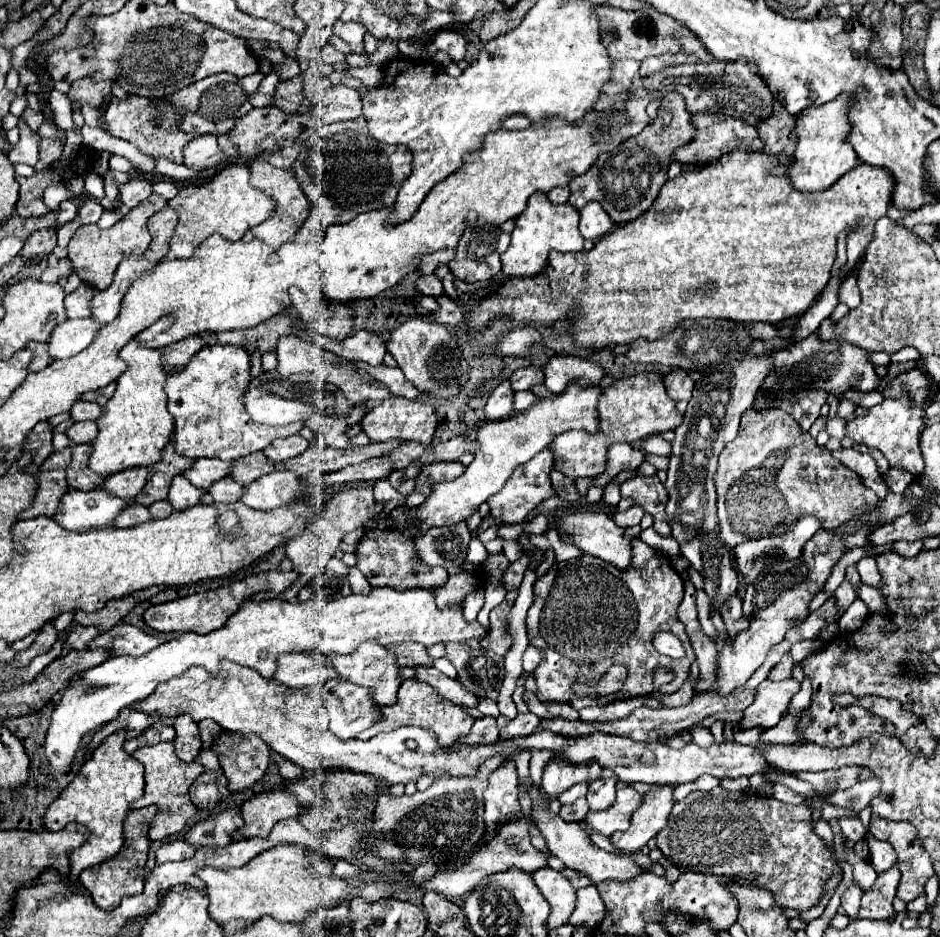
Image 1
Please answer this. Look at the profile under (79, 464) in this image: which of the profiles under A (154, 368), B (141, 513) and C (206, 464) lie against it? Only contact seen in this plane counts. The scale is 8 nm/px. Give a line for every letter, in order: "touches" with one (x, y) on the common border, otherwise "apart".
A: touches (89, 465)
B: apart
C: apart

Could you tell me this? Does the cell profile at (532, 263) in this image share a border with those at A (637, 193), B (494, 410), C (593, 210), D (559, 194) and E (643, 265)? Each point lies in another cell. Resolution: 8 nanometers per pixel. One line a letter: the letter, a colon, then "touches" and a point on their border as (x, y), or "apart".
A: touches (572, 206)
B: apart
C: touches (578, 226)
D: touches (553, 202)
E: touches (548, 264)

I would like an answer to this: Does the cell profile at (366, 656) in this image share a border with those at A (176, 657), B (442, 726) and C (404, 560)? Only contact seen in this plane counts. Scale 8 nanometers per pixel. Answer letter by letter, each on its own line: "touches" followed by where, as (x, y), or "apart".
A: touches (359, 646)
B: touches (396, 697)
C: apart

